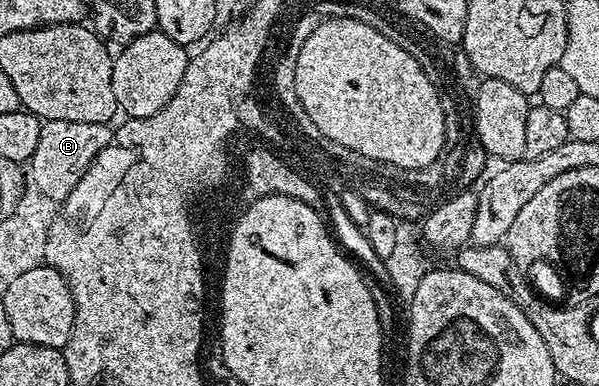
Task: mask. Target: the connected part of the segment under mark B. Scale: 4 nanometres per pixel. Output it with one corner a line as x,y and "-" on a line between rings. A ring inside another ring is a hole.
45,119
41,122
42,137
38,137
38,149
30,161
30,183
35,190
53,200
57,205
63,204
66,197
74,190
74,185
90,169
90,165
113,142
114,131
107,123
87,123
86,121
54,121

